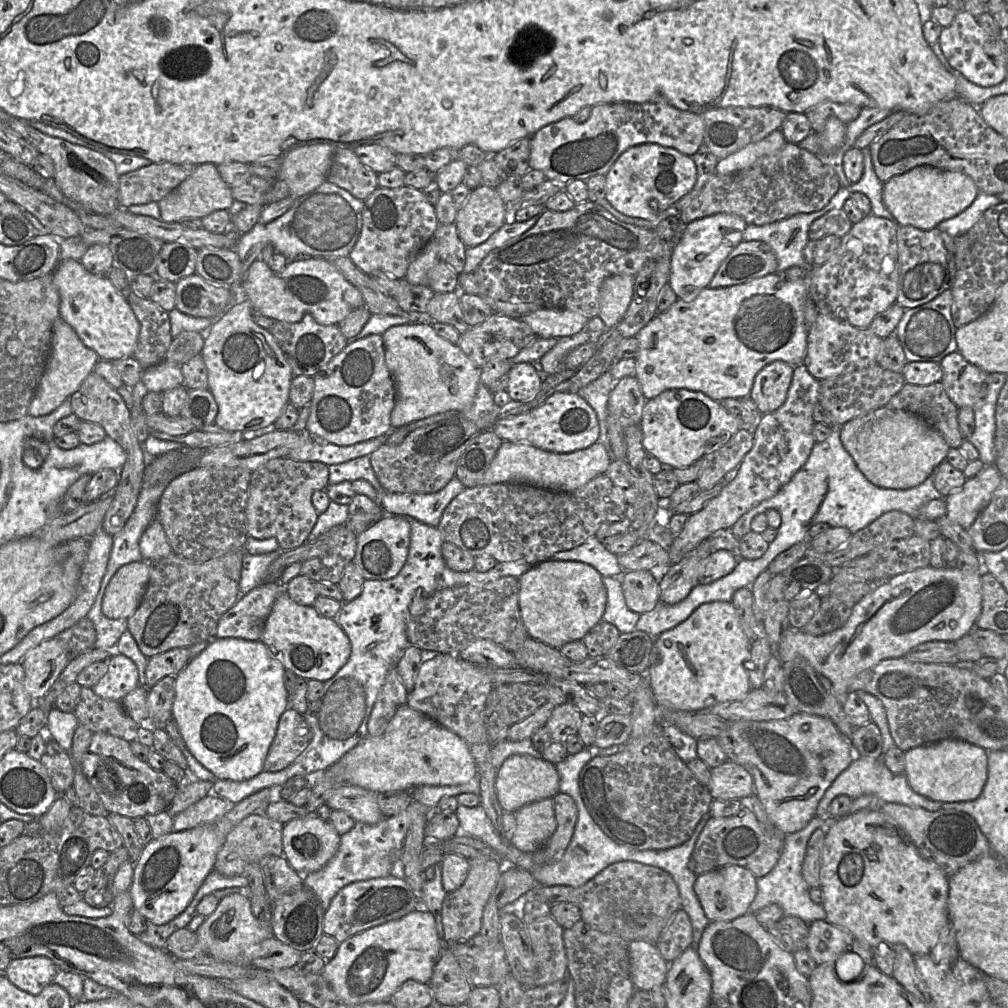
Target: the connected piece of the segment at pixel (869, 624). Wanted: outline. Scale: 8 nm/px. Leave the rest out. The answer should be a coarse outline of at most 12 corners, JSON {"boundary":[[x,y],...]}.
{"boundary":[[931,566],[876,584],[820,636],[790,626],[778,658],[832,683],[969,634],[981,572]]}

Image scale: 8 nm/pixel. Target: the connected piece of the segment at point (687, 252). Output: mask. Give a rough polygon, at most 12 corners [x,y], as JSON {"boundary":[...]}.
{"boundary":[[717,213],[674,242],[668,285],[691,301],[743,240],[747,223]]}

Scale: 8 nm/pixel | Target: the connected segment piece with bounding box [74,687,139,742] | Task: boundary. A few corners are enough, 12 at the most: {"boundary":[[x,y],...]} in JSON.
{"boundary":[[81,688],[74,714],[93,733],[128,742],[139,724],[121,702]]}

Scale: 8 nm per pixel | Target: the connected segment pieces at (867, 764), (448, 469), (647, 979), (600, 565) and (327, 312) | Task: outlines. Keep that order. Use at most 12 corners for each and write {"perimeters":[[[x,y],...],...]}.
{"perimeters":[[[860,756],[830,785],[816,815],[838,796],[874,796],[929,811],[943,802],[916,793],[882,759]],[[464,416],[420,427],[369,457],[390,493],[430,494],[456,477],[481,431]],[[628,944],[637,990],[663,986],[669,963],[655,944]],[[595,535],[551,559],[589,564],[602,577],[621,578],[618,556]],[[324,258],[280,273],[256,260],[244,289],[274,321],[338,326],[366,307]]]}

